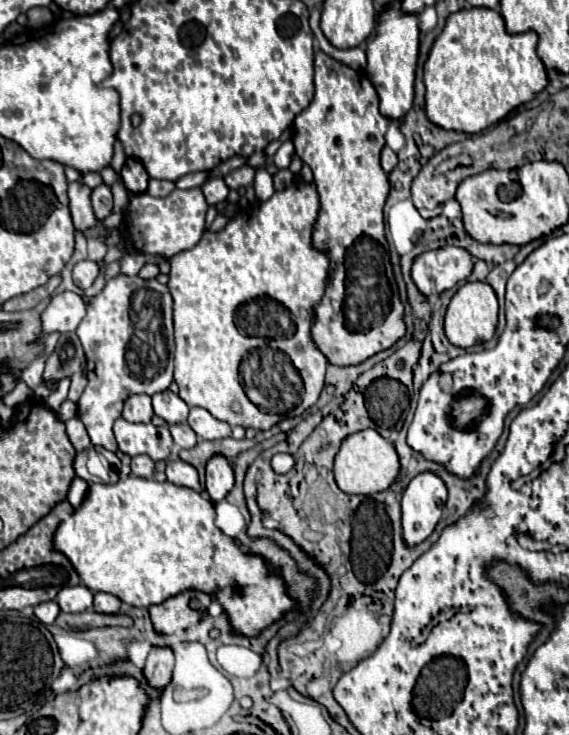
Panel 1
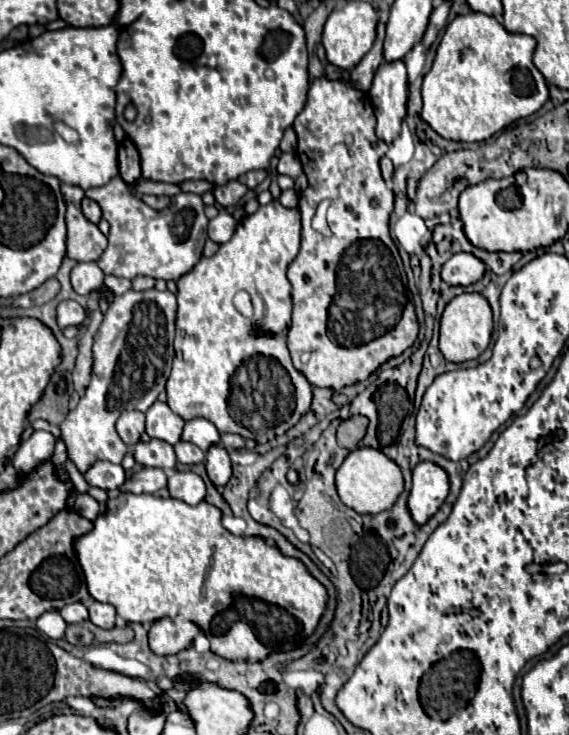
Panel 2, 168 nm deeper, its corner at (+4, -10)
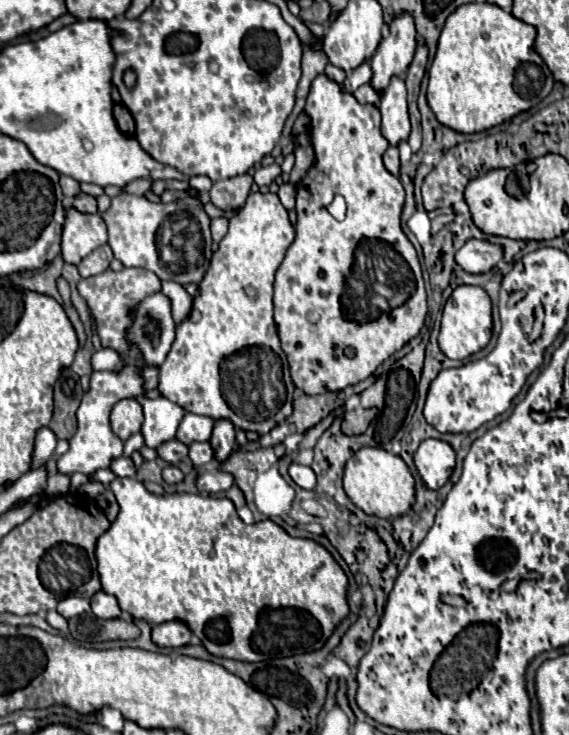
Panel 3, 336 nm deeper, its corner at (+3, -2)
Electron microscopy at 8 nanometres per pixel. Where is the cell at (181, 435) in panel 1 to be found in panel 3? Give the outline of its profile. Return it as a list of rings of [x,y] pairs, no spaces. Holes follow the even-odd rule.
[[[192,442],[190,444],[190,460],[194,462],[196,468],[214,460],[214,450],[212,450],[210,442]]]

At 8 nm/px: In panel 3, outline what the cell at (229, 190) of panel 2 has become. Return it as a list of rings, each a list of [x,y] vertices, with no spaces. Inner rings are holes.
[[[240,174],[234,178],[218,180],[210,188],[210,202],[220,208],[220,210],[240,210],[250,194],[252,188],[252,176],[250,174]]]

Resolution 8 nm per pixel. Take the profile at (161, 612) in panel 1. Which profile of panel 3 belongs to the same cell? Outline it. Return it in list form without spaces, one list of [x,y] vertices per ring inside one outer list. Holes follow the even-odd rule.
[[[172,620],[172,622],[164,622],[152,628],[152,642],[162,646],[162,648],[178,648],[178,646],[186,646],[190,644],[192,632],[188,630],[188,626],[184,622]]]

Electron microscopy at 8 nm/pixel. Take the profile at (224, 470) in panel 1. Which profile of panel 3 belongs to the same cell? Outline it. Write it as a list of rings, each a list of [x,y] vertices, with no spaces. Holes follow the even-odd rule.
[[[218,420],[214,424],[210,444],[212,444],[218,460],[226,460],[230,456],[230,452],[234,448],[234,442],[236,442],[234,436],[236,436],[236,428],[230,420]]]

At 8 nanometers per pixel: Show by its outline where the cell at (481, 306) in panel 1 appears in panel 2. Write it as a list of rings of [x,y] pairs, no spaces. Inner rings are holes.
[[[459,294],[455,296],[441,316],[441,334],[439,334],[439,350],[449,362],[467,362],[477,358],[491,340],[493,330],[493,312],[487,300],[481,294]]]

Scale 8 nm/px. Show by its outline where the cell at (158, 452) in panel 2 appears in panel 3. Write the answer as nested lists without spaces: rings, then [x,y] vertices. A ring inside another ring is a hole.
[[[168,440],[162,446],[158,446],[156,450],[158,450],[158,456],[162,460],[166,460],[168,464],[178,464],[182,458],[188,456],[188,446],[182,444],[180,440]]]

